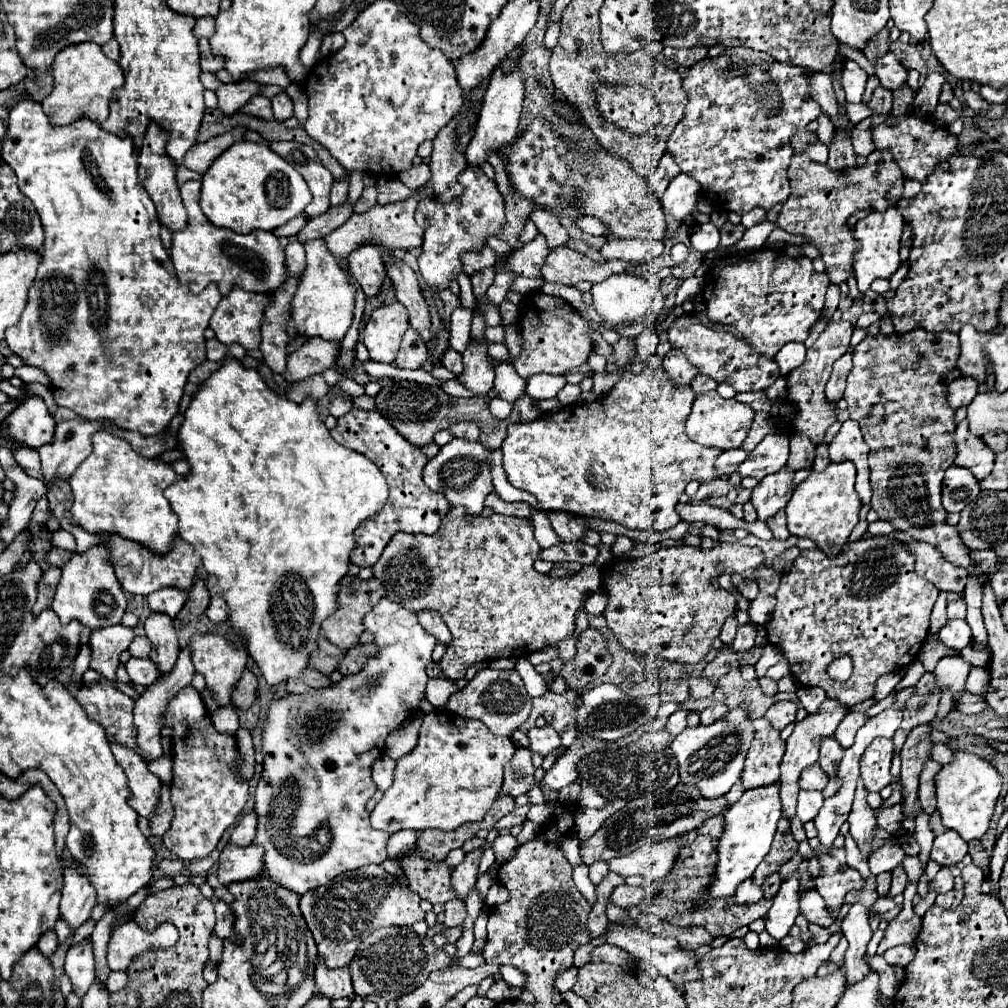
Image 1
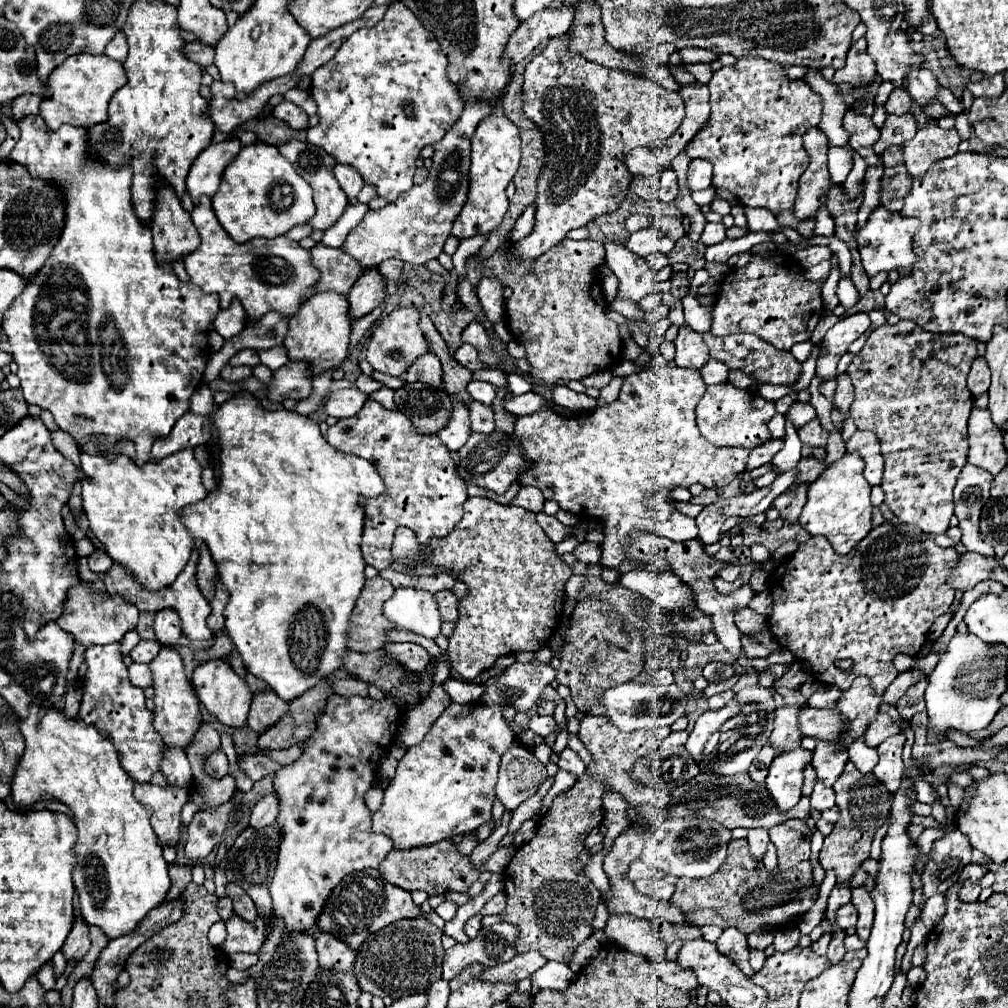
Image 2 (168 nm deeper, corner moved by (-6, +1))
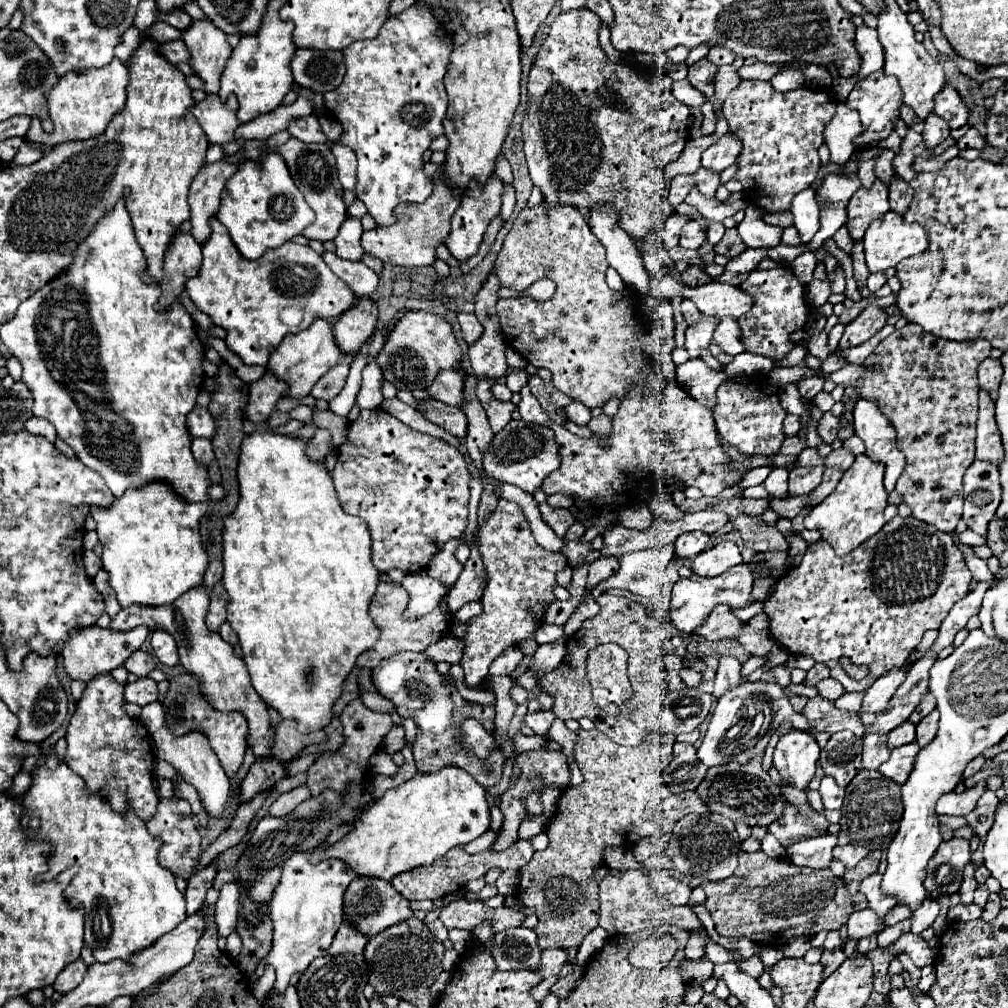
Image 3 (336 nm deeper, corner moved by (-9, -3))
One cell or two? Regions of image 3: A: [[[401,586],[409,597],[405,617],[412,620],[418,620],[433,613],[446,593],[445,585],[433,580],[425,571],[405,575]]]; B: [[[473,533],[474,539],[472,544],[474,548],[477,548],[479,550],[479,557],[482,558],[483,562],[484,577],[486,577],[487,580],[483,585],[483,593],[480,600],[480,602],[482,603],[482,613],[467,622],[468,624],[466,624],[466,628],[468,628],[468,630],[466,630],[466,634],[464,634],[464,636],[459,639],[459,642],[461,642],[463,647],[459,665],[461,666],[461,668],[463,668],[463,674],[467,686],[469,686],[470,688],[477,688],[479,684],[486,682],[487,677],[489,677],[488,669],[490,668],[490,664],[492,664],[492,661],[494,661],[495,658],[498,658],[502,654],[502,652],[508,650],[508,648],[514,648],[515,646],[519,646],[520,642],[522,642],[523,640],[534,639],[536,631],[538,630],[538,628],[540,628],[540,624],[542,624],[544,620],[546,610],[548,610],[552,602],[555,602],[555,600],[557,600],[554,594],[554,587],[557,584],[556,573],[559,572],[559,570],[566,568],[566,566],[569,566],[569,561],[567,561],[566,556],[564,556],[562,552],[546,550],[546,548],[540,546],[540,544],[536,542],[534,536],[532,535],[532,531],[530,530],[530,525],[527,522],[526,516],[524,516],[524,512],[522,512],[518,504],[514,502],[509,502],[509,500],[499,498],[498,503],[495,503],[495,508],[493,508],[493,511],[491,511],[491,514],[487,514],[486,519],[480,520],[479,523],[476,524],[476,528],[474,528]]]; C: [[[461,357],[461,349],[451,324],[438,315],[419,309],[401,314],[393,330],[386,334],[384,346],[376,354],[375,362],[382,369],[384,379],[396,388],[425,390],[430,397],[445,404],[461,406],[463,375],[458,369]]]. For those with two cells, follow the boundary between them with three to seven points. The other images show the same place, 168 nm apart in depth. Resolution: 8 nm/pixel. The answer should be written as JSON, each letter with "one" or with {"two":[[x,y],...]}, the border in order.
{"A":"one","B":"one","C":{"two":[[457,368],[441,369],[434,376],[426,388],[427,390]]}}

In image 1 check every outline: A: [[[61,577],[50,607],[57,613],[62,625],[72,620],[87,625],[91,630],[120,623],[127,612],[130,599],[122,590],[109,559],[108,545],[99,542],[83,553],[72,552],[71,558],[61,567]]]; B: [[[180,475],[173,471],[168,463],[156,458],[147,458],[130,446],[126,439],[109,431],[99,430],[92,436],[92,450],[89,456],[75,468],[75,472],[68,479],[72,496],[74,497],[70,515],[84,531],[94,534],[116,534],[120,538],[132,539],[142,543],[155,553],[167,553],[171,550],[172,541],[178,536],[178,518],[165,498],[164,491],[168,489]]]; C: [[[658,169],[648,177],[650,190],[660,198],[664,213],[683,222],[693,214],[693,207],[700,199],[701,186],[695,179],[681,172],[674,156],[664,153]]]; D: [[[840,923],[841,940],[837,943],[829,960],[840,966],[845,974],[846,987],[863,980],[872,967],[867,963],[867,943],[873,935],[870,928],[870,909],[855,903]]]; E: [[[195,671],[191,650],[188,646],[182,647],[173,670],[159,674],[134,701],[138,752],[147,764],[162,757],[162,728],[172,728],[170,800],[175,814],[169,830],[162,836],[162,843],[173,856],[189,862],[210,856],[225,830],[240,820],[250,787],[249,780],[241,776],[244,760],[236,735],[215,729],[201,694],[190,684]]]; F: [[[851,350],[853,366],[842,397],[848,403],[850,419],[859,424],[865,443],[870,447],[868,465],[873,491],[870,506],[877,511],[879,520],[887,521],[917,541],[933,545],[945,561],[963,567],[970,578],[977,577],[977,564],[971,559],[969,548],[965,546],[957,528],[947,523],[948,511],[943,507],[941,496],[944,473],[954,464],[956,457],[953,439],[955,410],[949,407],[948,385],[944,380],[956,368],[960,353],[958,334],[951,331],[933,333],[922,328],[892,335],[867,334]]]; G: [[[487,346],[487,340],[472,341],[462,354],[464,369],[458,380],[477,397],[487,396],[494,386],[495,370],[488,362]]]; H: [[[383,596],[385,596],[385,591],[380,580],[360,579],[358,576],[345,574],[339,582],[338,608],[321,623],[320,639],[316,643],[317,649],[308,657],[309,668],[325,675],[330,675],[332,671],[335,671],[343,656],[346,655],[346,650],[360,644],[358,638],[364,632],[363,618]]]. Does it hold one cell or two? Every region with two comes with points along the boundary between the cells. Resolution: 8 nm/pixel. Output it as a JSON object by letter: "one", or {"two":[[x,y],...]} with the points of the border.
{"A":"one","B":"one","C":{"two":[[681,173],[666,186],[660,197]]},"D":{"two":[[843,935],[847,942],[847,947],[842,956],[841,965]]},"E":{"two":[[189,684],[183,686],[167,702],[165,710],[160,716],[161,724],[164,727]]},"F":"one","G":"one","H":{"two":[[320,638],[326,638],[332,644],[345,650]]}}

